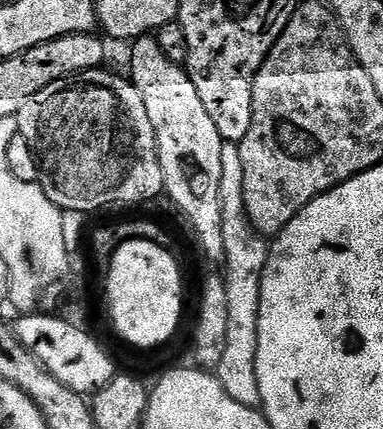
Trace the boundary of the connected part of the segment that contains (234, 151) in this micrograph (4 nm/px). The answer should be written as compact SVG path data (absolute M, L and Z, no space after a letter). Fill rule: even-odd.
M224 142L221 153L220 224L224 232L224 277L228 292L228 337L224 356L216 368L216 376L239 404L261 407L260 383L256 380L256 348L260 336L260 284L270 255L267 239L248 220L244 208L244 164L240 164L240 148L236 142Z

